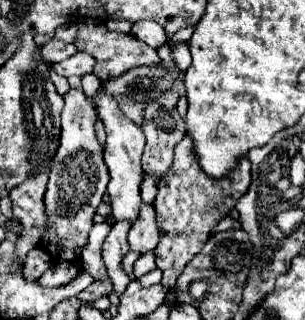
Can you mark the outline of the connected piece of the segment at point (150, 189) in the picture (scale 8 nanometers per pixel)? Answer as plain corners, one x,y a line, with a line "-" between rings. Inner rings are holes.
144,174
144,182
142,182
142,200
152,206
154,198
156,198
156,182
154,182
154,178
150,178
150,176

